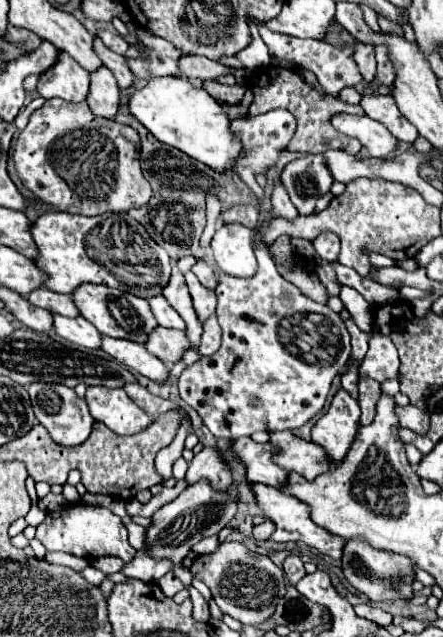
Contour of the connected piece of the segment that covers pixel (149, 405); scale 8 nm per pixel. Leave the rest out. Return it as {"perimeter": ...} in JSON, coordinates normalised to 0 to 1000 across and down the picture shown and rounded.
{"perimeter":[[[293,601],[293,604],[280,604],[275,608],[284,617],[289,617],[289,623],[316,639],[316,642],[325,642],[339,655],[357,655],[361,648],[375,648],[375,645],[384,645],[384,642],[411,642],[402,633],[393,633],[393,630],[375,630],[375,626],[366,626],[366,623],[352,623],[352,620],[343,620],[343,617],[334,617],[325,608],[316,608],[312,601]]]}

